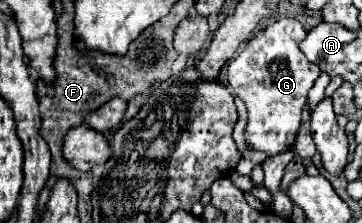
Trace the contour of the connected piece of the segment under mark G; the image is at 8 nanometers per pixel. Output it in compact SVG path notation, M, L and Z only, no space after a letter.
M278 19L266 29L254 33L244 49L228 63L228 83L232 91L246 103L248 123L244 129L246 145L254 151L278 155L290 151L300 127L302 109L308 91L320 77L320 69L304 59L298 43L306 31L296 19Z

